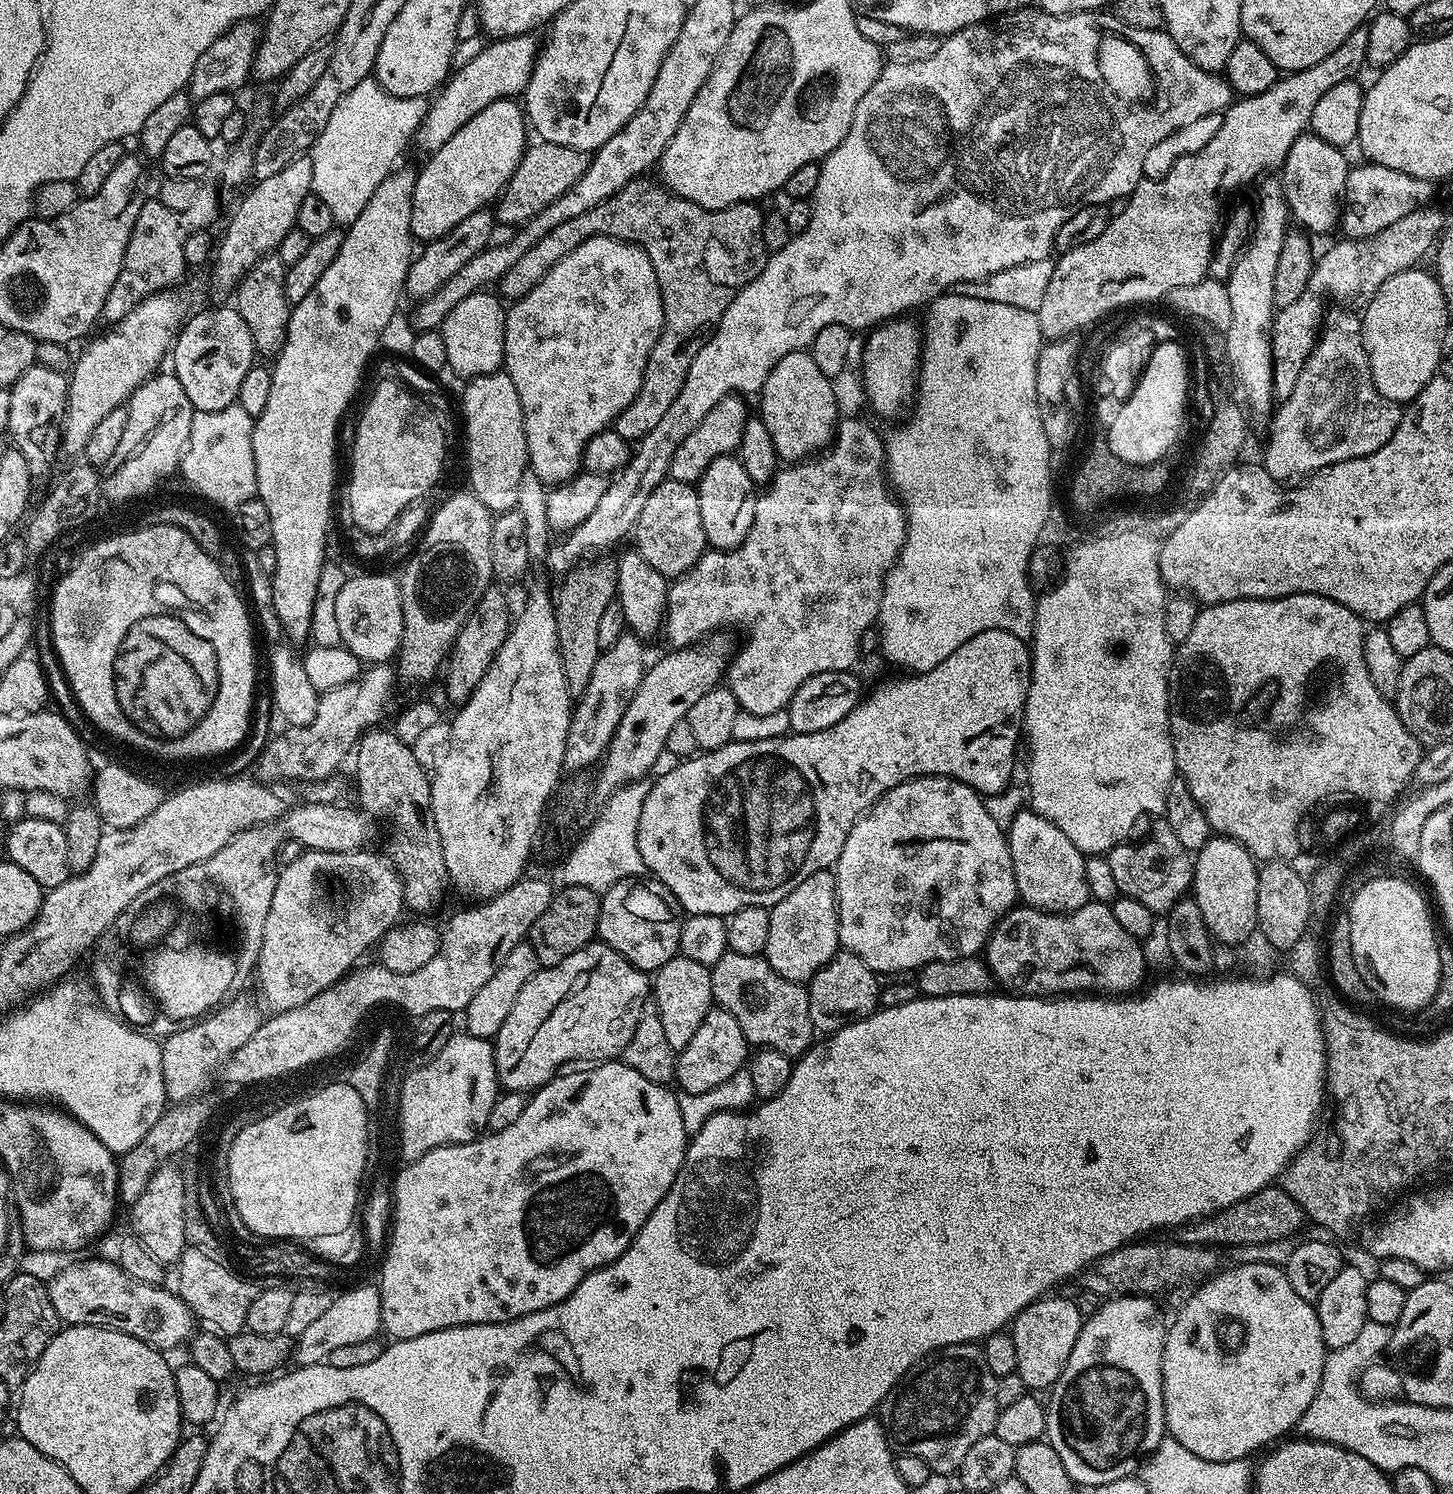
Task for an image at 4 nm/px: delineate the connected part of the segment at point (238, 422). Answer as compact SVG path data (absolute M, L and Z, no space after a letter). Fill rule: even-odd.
M238 403L222 410L193 411L190 422L188 447L179 471L184 472L188 484L200 496L205 496L220 508L234 510L242 502L256 496L256 463L252 449L252 425L254 417L246 414Z

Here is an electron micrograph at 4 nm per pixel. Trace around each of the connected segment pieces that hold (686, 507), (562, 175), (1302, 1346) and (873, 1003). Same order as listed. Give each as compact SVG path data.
M666 478L658 486L654 486L650 498L646 498L646 506L642 506L642 514L638 514L635 536L635 551L640 552L642 558L646 558L646 562L650 562L654 570L658 570L658 574L662 574L665 578L675 578L690 571L708 548L706 530L702 530L702 514L698 511L698 494L695 487L671 478Z
M540 140L536 144L529 143L525 147L522 158L514 170L514 174L508 179L508 185L504 187L494 204L494 216L497 221L504 224L516 224L522 226L530 218L534 218L550 206L566 190L570 190L586 174L588 169L589 153L582 150L570 150L570 146L554 146L554 142Z
M1254 1262L1253 1264L1233 1263L1229 1267L1207 1277L1197 1287L1201 1288L1181 1306L1180 1313L1173 1320L1171 1317L1170 1323L1167 1325L1168 1337L1162 1354L1164 1426L1167 1435L1173 1440L1182 1442L1182 1446L1186 1446L1186 1450L1190 1450L1190 1454L1198 1454L1198 1458L1210 1462L1242 1460L1251 1457L1251 1452L1256 1452L1259 1448L1264 1447L1267 1449L1269 1446L1275 1445L1281 1438L1287 1437L1291 1433L1288 1431L1291 1428L1293 1431L1299 1425L1302 1414L1306 1414L1306 1406L1310 1406L1310 1402L1314 1402L1314 1394L1318 1394L1326 1355L1322 1326L1318 1322L1318 1314L1313 1301L1298 1298L1298 1293L1294 1291L1294 1286L1290 1286L1290 1278L1284 1273L1281 1265Z
M843 950L837 952L818 974L814 974L811 980L807 981L808 1001L810 1002L810 1022L813 1029L820 1034L831 1034L844 1028L847 1024L854 1023L855 1020L861 1020L871 1016L877 1011L880 1003L880 989L882 987L877 973L862 962L852 952Z

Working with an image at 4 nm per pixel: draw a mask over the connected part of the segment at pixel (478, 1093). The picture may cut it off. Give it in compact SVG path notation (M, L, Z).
M457 1031L446 1046L434 1055L432 1061L413 1067L408 1077L403 1077L405 1085L403 1107L403 1145L401 1154L405 1161L422 1158L430 1150L441 1148L443 1144L465 1144L475 1140L488 1127L490 1109L502 1091L496 1076L496 1050L492 1040L483 1040L468 1035L467 1031Z

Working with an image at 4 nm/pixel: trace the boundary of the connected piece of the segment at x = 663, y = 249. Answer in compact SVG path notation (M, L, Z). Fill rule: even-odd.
M648 178L632 180L594 210L586 210L586 214L562 222L562 226L554 226L546 238L526 250L503 278L503 299L515 302L530 294L566 254L595 236L626 240L647 252L660 279L664 325L652 351L650 374L645 375L643 389L632 405L622 410L614 425L614 431L623 440L638 442L662 422L666 410L670 410L674 398L678 398L682 382L686 382L686 370L690 370L690 362L694 362L694 354L698 354L715 334L722 314L726 314L726 306L730 306L737 294L764 269L766 249L762 226L765 213L756 207L755 203L745 202L722 212L711 212L709 208L672 195L659 183L651 184Z

